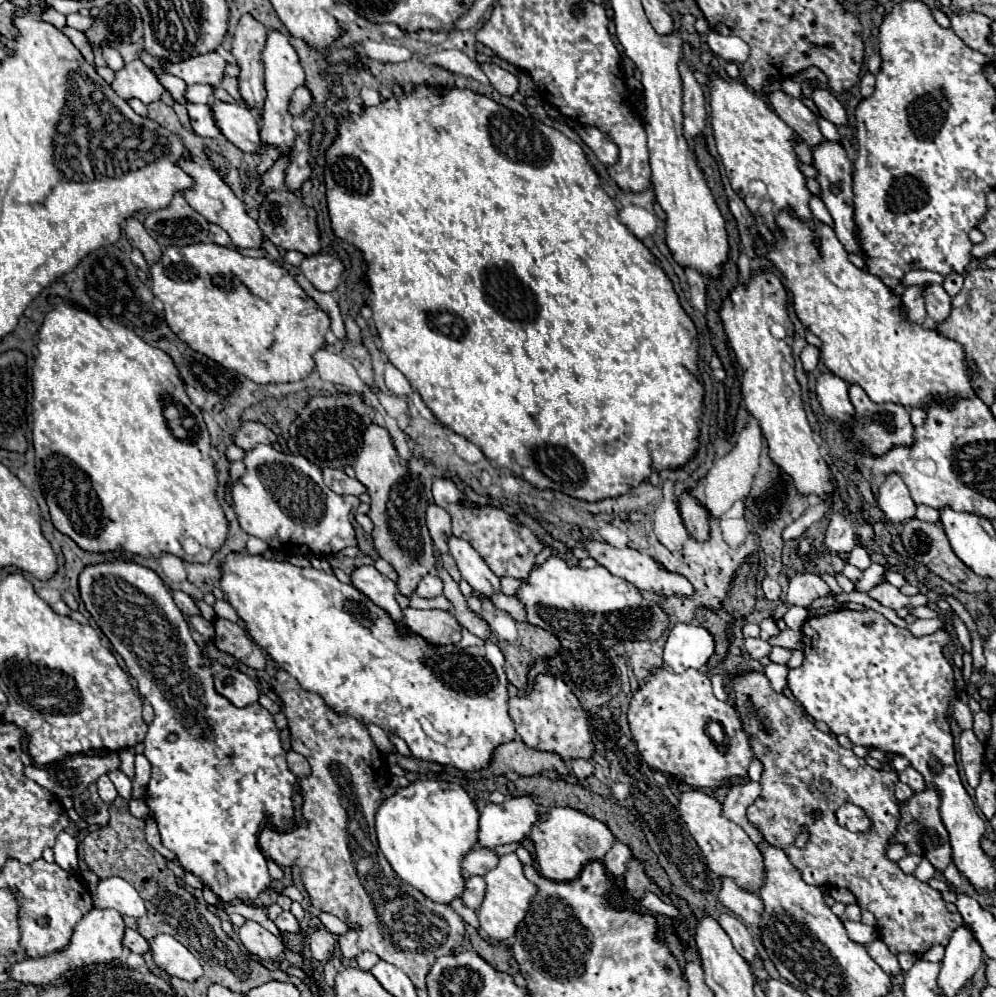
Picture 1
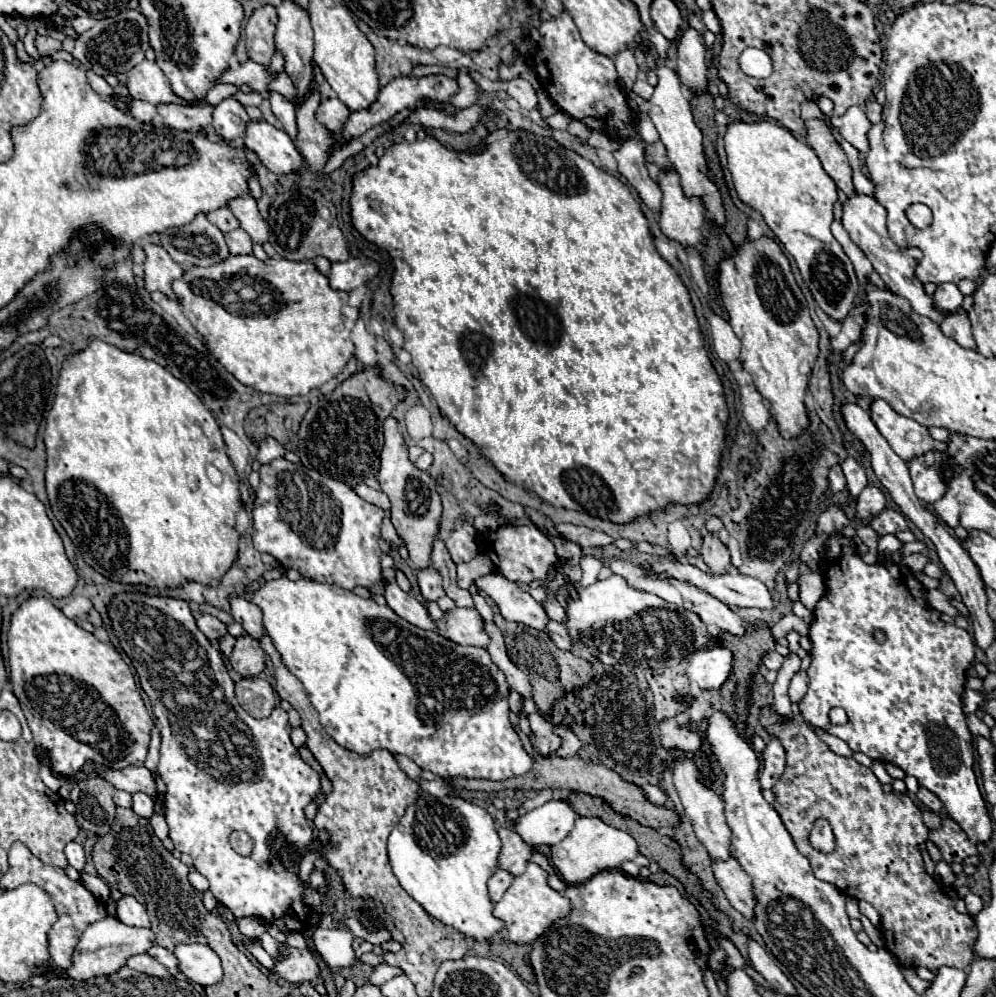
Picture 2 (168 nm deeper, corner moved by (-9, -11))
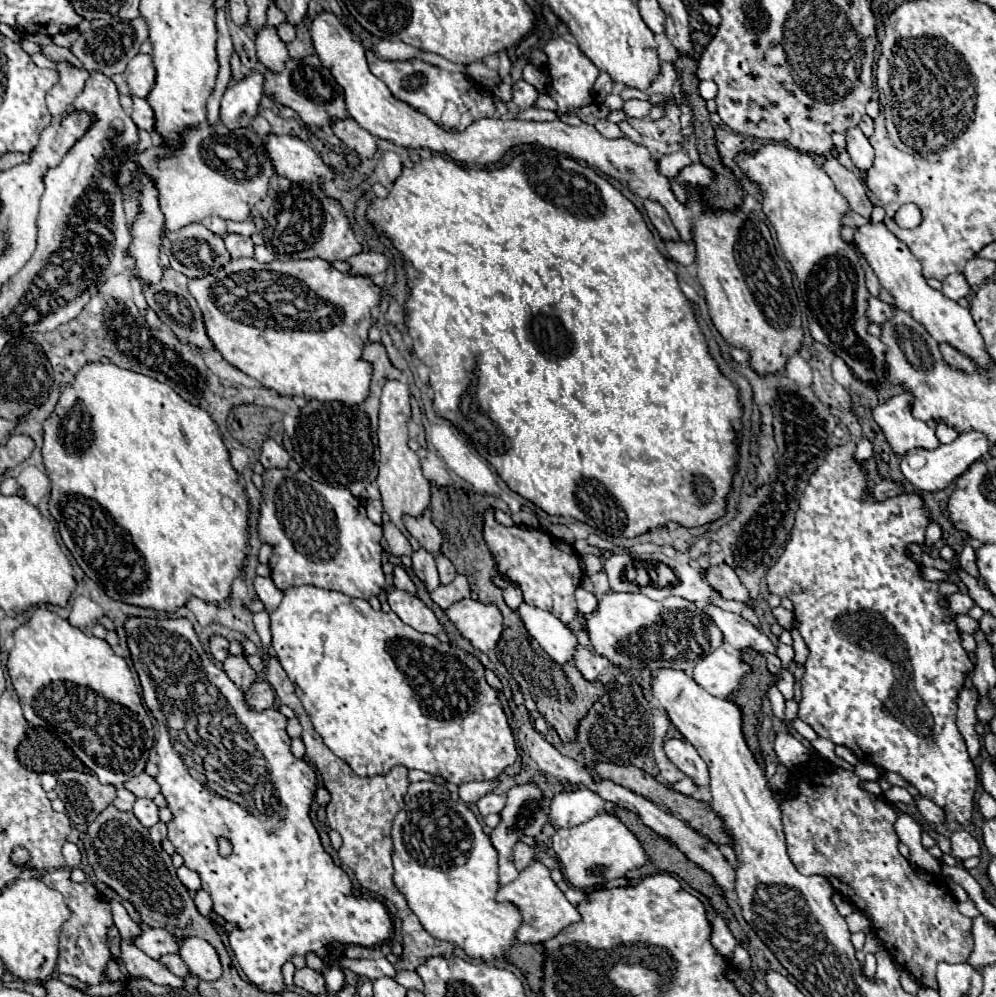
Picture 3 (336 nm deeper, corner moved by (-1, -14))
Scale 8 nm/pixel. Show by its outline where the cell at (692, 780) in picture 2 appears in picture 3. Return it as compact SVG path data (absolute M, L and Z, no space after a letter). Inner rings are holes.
M669 738L665 742L665 754L679 770L683 770L689 778L693 778L695 784L699 784L701 788L709 786L707 764L703 762L703 758L699 756L699 752L695 750L693 744L689 744L687 740Z

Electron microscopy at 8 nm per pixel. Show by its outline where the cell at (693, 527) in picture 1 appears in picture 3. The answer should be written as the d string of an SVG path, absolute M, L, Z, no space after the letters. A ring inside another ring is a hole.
M721 564L717 568L711 568L705 572L707 574L707 582L725 598L725 600L737 600L743 602L747 606L753 606L753 600L747 592L747 588L743 588L741 580L737 578L737 574L727 566Z

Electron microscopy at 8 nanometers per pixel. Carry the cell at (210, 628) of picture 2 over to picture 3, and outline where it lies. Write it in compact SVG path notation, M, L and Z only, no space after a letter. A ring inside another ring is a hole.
M213 636L211 638L211 654L215 656L217 664L223 664L223 660L227 660L227 656L229 656L229 642L223 636Z

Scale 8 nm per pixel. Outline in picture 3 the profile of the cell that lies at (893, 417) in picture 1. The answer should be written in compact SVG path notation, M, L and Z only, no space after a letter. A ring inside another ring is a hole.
M901 392L873 410L873 418L883 428L887 442L891 444L895 454L905 454L913 448L939 446L939 440L935 436L935 428L939 422L917 420L911 414L911 406L913 396L909 392Z

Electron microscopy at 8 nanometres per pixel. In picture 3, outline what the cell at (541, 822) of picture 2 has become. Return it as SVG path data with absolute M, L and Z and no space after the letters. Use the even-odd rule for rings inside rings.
M575 788L557 794L549 808L549 820L555 828L571 828L583 824L603 812L609 804L589 788Z

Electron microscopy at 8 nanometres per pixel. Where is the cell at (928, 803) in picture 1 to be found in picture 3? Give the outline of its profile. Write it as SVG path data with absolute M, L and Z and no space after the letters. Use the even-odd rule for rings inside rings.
M955 832L951 836L951 856L959 858L959 860L967 860L973 856L979 856L979 842L969 834L969 832Z

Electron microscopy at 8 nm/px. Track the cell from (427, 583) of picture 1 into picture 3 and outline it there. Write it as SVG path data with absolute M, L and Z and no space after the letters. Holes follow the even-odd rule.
M419 548L413 556L413 570L419 576L419 580L423 580L425 588L429 592L433 592L439 586L439 574L435 568L435 556L431 552L427 552L425 548Z

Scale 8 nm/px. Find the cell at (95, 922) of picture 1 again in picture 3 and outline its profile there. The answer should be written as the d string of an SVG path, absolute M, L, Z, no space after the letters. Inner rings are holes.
M151 928L137 938L137 946L151 958L159 958L171 952L179 952L181 942L175 940L175 936L171 936L171 932L165 928Z

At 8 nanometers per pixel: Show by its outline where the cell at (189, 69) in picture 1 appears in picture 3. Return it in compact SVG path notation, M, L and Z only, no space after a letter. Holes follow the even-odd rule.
M313 54L303 60L289 58L285 64L285 70L281 70L279 74L271 72L267 68L263 70L263 74L265 74L265 94L273 96L279 104L293 108L307 126L329 128L335 120L349 118L349 112L343 104L343 88L339 88L339 84L335 84L331 70L321 64L319 56Z

